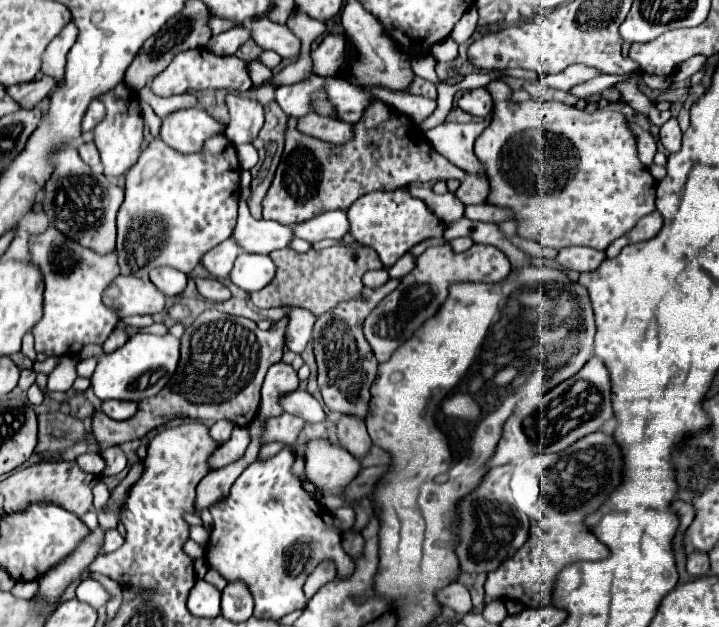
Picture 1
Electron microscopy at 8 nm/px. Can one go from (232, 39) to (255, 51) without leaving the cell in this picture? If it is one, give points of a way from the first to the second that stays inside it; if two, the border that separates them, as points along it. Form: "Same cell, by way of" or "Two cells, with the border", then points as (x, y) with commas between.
Two cells, with the border (236, 55), (236, 53), (240, 50), (240, 47), (242, 47), (242, 45), (246, 43), (246, 41), (252, 39)

